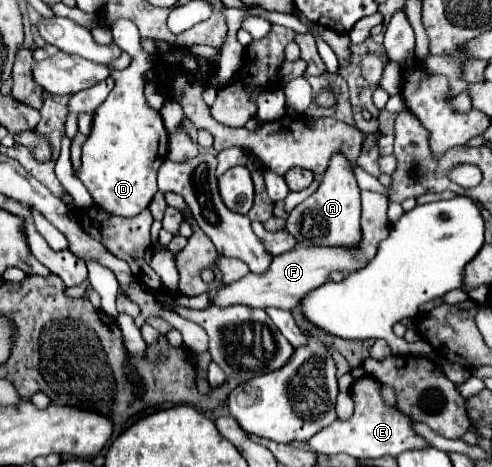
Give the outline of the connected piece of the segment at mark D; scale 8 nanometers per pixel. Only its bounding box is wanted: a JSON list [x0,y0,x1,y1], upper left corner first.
[74,20,168,216]

